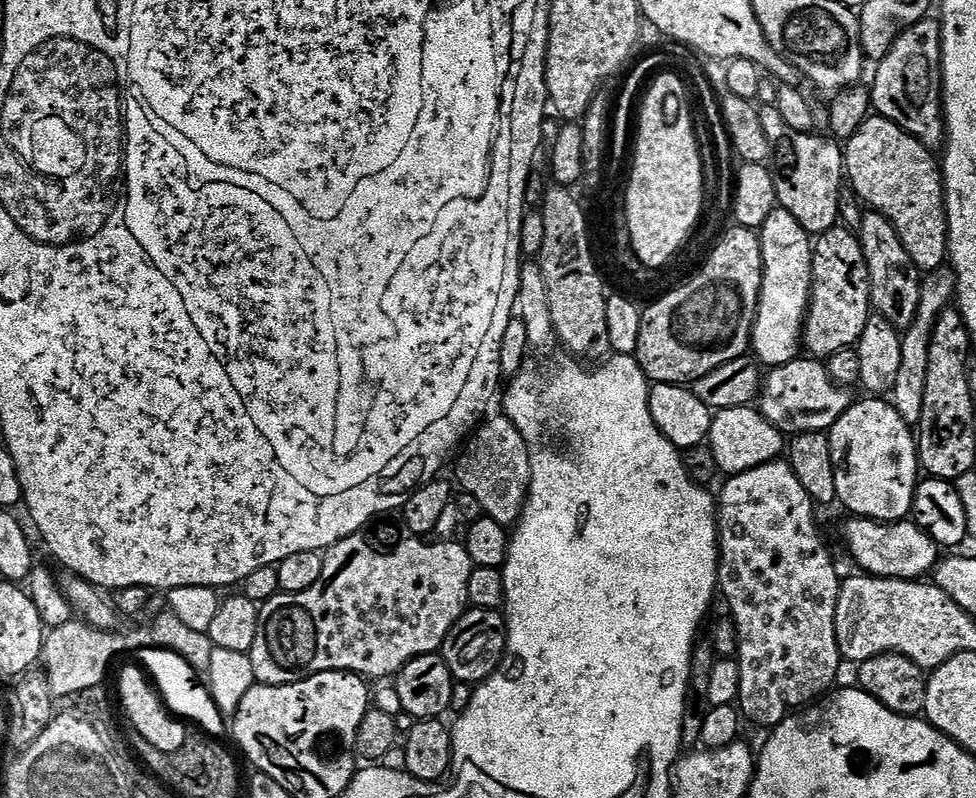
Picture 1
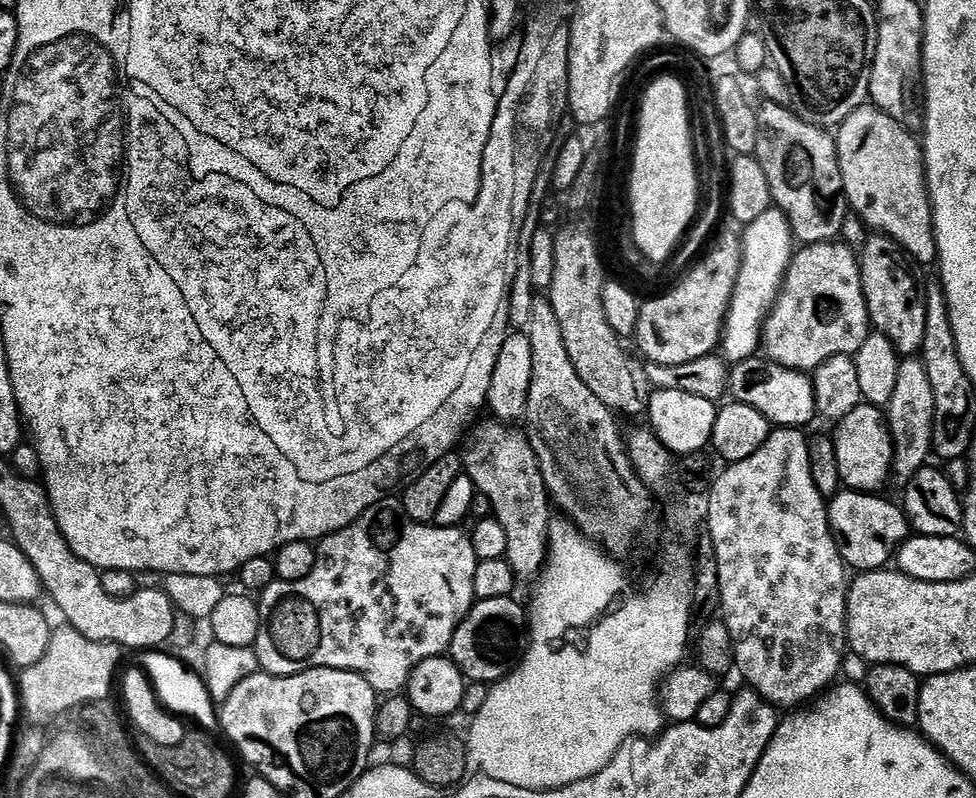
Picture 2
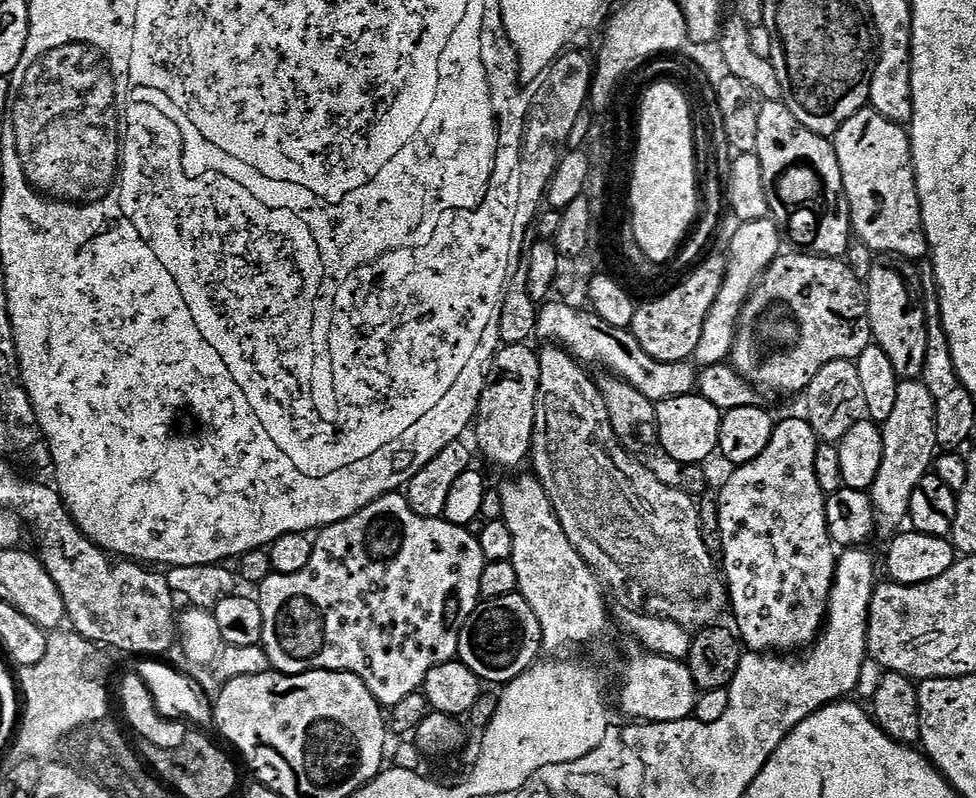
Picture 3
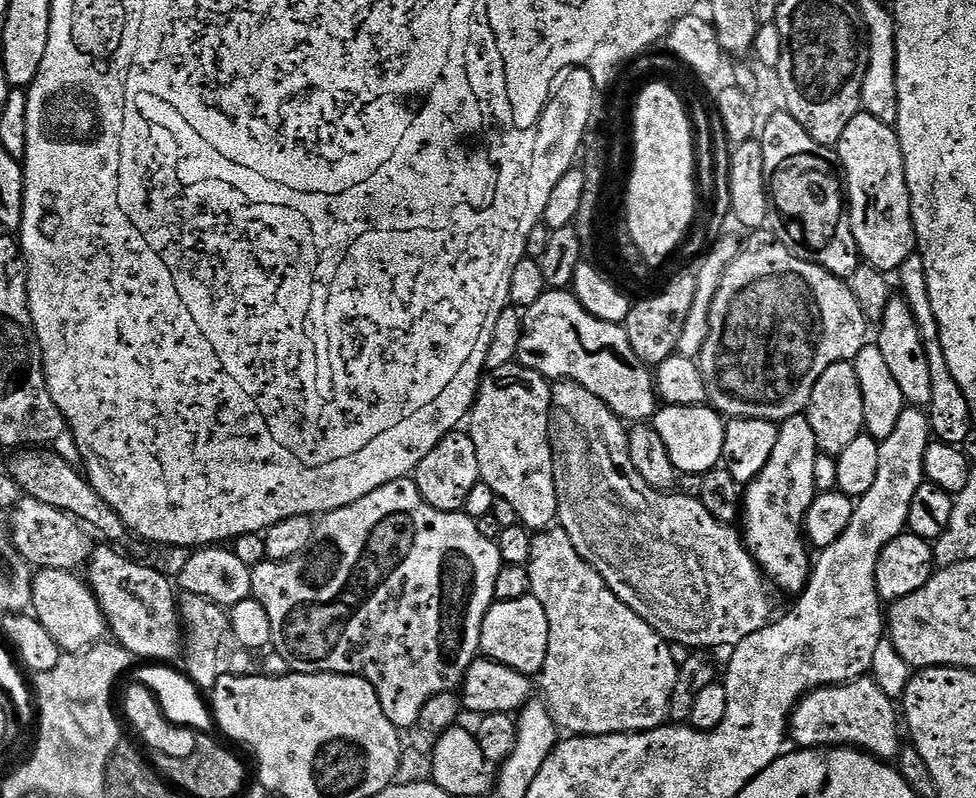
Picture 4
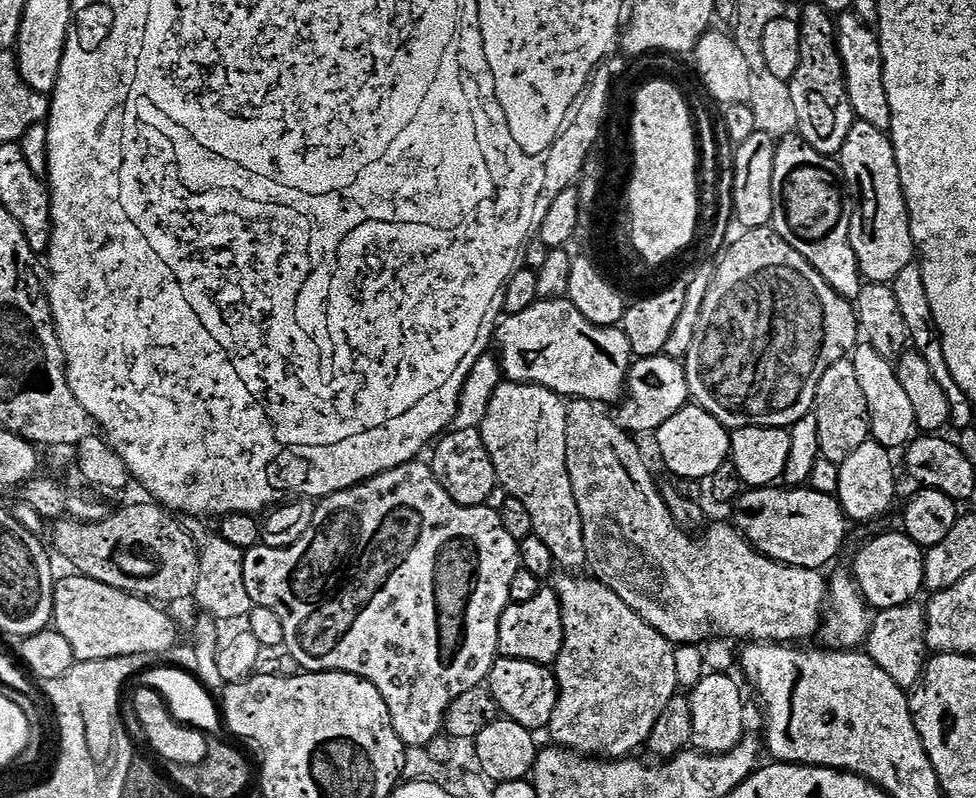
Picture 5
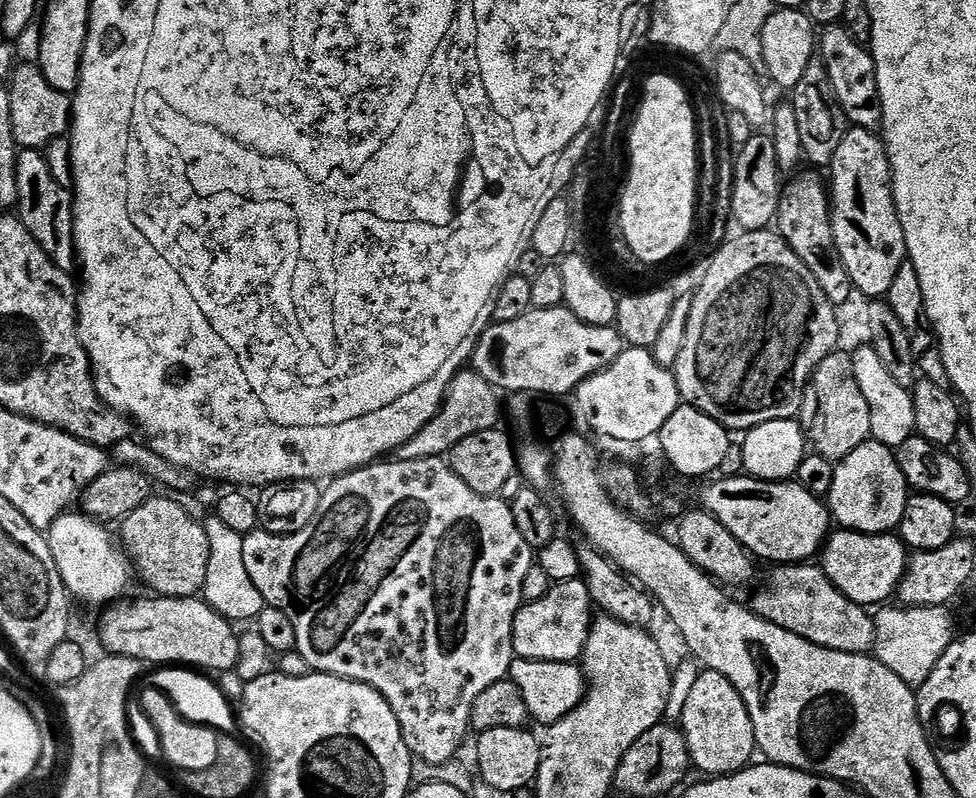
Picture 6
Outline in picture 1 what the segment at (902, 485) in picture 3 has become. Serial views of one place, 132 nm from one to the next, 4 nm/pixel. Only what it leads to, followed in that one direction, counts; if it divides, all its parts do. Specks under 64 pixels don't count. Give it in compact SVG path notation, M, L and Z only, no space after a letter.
M945 266L927 273L920 282L918 312L912 325L901 335L902 366L898 366L898 378L890 393L890 403L909 426L919 425L922 418L922 398L926 394L926 370L930 366L930 342L932 330L939 320L942 310L953 303L956 295L956 276L951 267Z

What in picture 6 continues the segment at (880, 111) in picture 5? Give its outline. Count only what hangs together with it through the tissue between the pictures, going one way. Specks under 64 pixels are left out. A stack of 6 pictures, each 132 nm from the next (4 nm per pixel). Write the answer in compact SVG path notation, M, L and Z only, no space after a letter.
M842 26L833 27L819 37L818 48L824 57L822 63L828 72L828 85L832 87L832 96L845 121L857 128L876 130L881 127L880 98L876 94L876 71L871 51L864 48Z

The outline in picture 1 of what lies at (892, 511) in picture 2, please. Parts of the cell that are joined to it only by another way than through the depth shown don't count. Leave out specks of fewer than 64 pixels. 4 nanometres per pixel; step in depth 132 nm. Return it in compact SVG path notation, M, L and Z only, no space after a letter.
M864 516L849 519L844 528L848 548L856 559L857 569L869 576L885 576L891 580L920 580L935 569L941 559L941 549L911 519L895 522L868 520Z

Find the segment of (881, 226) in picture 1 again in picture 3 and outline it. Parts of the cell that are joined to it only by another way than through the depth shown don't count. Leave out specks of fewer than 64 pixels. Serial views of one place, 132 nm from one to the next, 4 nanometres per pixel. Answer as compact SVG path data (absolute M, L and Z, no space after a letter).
M880 254L875 257L866 279L868 317L875 347L886 350L890 366L900 380L918 380L926 366L928 327L924 313L924 280L915 263L903 256Z

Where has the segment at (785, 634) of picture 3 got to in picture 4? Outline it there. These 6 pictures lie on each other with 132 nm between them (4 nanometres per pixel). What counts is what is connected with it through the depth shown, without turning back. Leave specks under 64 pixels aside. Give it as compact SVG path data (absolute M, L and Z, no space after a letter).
M807 415L791 416L779 425L778 442L774 442L774 454L770 454L770 462L751 484L742 492L742 539L745 548L756 559L756 565L773 585L777 584L784 592L799 594L808 584L808 577L812 570L813 561L808 560L810 545L806 539L804 519L810 506L817 498L814 486L814 462L818 455L814 430L810 426Z

